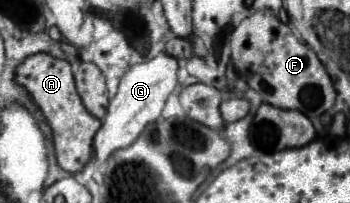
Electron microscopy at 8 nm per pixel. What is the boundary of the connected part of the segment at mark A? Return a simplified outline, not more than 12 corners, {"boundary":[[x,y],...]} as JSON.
{"boundary":[[44,53],[18,67],[54,133],[58,165],[82,171],[102,121],[70,63]]}

